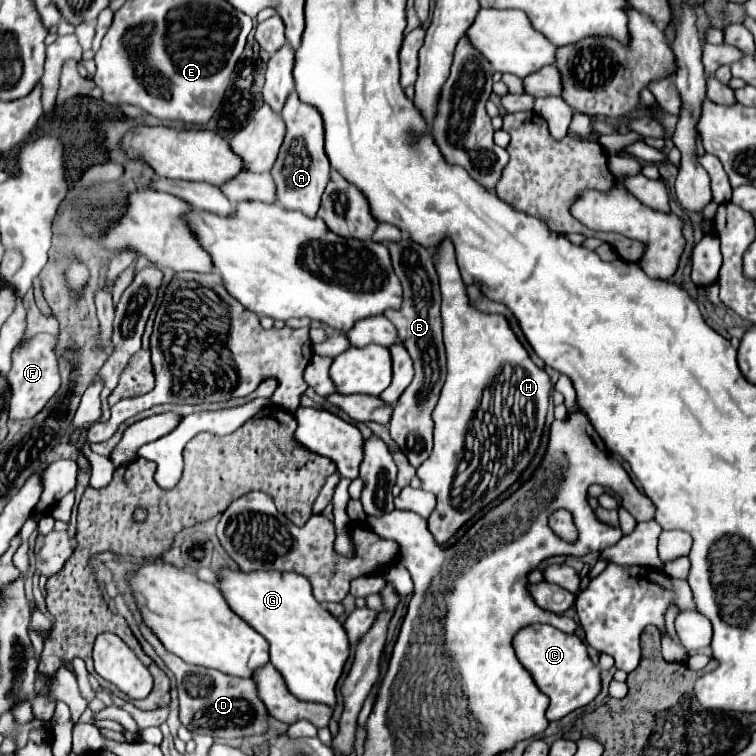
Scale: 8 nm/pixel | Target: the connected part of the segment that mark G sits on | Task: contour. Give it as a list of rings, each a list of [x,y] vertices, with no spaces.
[[[221,571],[221,591],[229,603],[229,607],[245,619],[257,633],[261,633],[271,649],[271,663],[277,667],[277,671],[283,675],[287,689],[295,695],[301,697],[301,701],[313,701],[313,703],[323,703],[329,707],[337,705],[335,697],[335,685],[339,681],[339,675],[343,673],[345,661],[349,659],[349,635],[345,633],[343,623],[333,617],[325,605],[321,605],[311,591],[309,581],[293,571],[279,573],[279,571]]]

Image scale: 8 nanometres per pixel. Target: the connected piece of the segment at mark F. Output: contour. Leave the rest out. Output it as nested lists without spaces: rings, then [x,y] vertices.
[[[34,335],[12,352],[12,366],[7,374],[9,381],[9,419],[31,419],[37,415],[45,403],[57,393],[61,379],[57,371],[57,357],[53,353],[55,335]]]

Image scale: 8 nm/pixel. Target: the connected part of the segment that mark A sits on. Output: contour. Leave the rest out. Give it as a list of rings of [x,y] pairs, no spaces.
[[[293,91],[287,97],[281,115],[287,125],[287,135],[271,171],[277,185],[277,201],[285,209],[297,209],[309,217],[315,217],[321,203],[321,193],[329,181],[329,159],[325,157],[325,129],[321,113],[317,113],[313,105],[305,105],[297,97],[297,91]]]

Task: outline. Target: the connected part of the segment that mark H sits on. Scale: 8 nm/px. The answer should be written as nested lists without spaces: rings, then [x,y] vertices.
[[[447,237],[433,257],[443,299],[447,381],[433,411],[435,445],[429,459],[417,469],[417,477],[423,481],[425,491],[437,495],[437,509],[427,523],[435,541],[443,545],[463,523],[515,483],[529,465],[539,447],[553,383],[545,369],[531,361],[505,315],[471,309],[465,293],[467,285],[461,281],[453,243]]]

